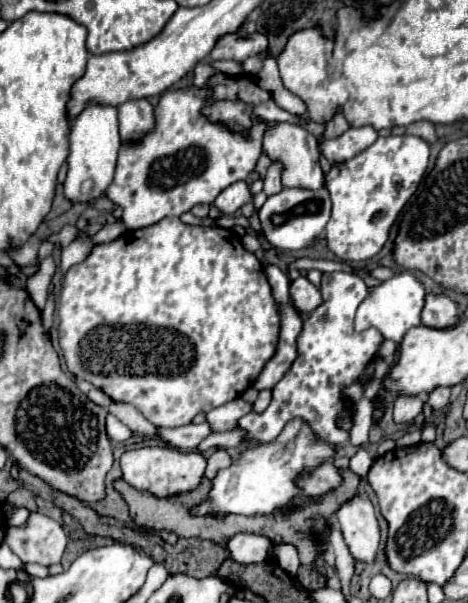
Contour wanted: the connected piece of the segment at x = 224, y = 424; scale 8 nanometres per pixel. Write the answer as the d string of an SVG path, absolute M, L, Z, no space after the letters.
M236 397L216 409L212 409L206 419L212 427L212 433L224 433L224 431L234 431L238 429L238 419L248 415L252 411L252 403L244 401L242 397Z

